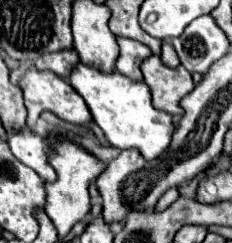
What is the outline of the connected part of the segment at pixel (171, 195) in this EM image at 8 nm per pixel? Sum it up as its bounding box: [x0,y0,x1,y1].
[156,188,178,212]

